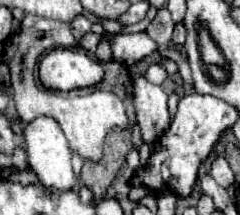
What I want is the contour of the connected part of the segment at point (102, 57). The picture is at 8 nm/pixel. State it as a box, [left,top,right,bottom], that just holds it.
[95,37,113,61]

